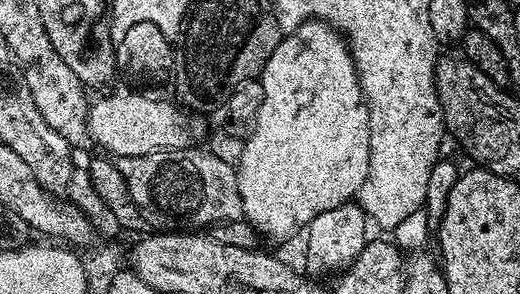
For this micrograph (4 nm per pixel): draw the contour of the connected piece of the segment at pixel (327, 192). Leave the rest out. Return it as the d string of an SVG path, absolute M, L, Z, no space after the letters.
M305 21L300 27L289 30L283 36L282 42L272 51L268 63L260 74L262 82L262 102L260 111L256 115L254 129L250 136L245 138L242 154L236 160L238 171L238 198L242 204L241 216L250 222L250 226L263 238L270 241L286 241L303 232L316 219L316 215L324 215L324 211L332 211L332 207L351 204L357 198L360 187L368 175L368 135L370 124L368 123L368 107L362 97L362 88L358 82L358 69L354 65L354 54L350 52L350 46L346 44L345 37L337 29L331 27L325 21Z

